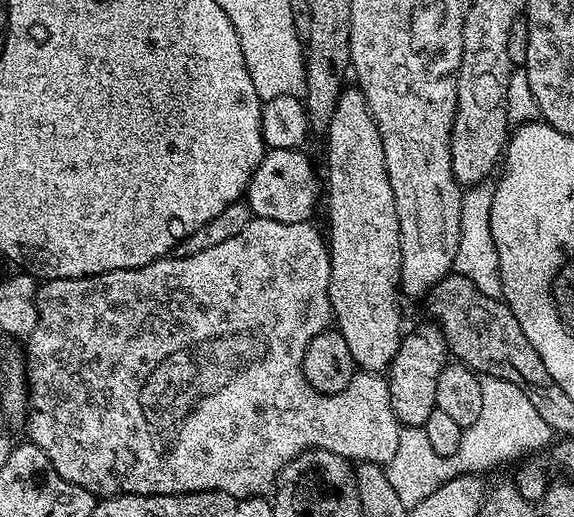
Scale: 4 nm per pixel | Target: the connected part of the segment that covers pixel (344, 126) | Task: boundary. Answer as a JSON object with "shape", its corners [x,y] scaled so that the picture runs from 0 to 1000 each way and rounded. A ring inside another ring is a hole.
{"shape":[[[606,166],[587,193],[580,232],[571,240],[571,348],[568,340],[568,387],[571,379],[571,426],[578,443],[568,449],[575,474],[575,584],[584,640],[603,654],[610,685],[622,714],[667,721],[683,704],[686,685],[700,656],[697,634],[697,439],[690,412],[686,368],[679,368],[679,344],[672,337],[672,298],[666,298],[666,267],[659,244],[641,219],[638,190],[625,168]]]}

